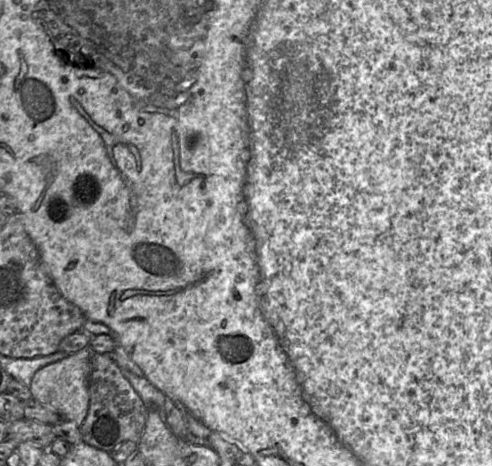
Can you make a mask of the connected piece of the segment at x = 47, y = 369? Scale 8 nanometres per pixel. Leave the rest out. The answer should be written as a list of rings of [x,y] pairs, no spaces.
[[[86,347],[66,358],[40,368],[31,380],[32,398],[60,414],[62,419],[69,420],[80,427],[87,415],[89,406],[91,355],[91,349]]]

